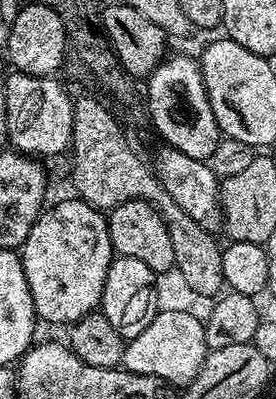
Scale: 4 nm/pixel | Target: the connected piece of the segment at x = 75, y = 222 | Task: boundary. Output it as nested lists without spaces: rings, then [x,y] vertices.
[[[70,198],[56,207],[48,206],[40,214],[21,248],[25,281],[29,281],[36,316],[42,322],[44,319],[64,325],[76,323],[100,306],[105,273],[109,273],[113,258],[108,216],[84,199]]]

